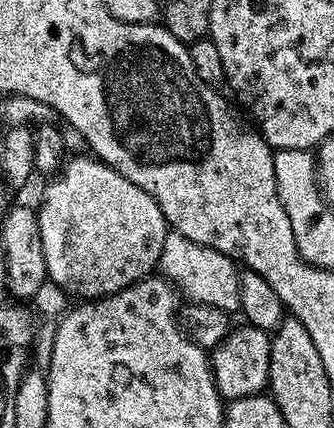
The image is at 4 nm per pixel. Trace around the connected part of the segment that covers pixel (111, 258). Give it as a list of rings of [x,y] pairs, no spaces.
[[[91,155],[86,156],[87,157],[75,157],[72,161],[70,158],[70,160],[48,180],[52,181],[48,183],[47,190],[43,193],[43,202],[37,205],[39,226],[41,227],[41,247],[45,250],[47,276],[50,281],[59,285],[67,295],[70,295],[72,298],[75,296],[75,299],[107,297],[111,293],[116,293],[125,287],[129,287],[133,283],[142,281],[144,277],[152,276],[152,274],[156,272],[159,260],[161,259],[161,247],[165,247],[165,235],[169,232],[165,215],[161,211],[161,207],[153,199],[153,195],[141,191],[141,187],[137,187],[137,183],[129,183],[129,179],[125,179],[125,175],[121,175],[103,161]]]

